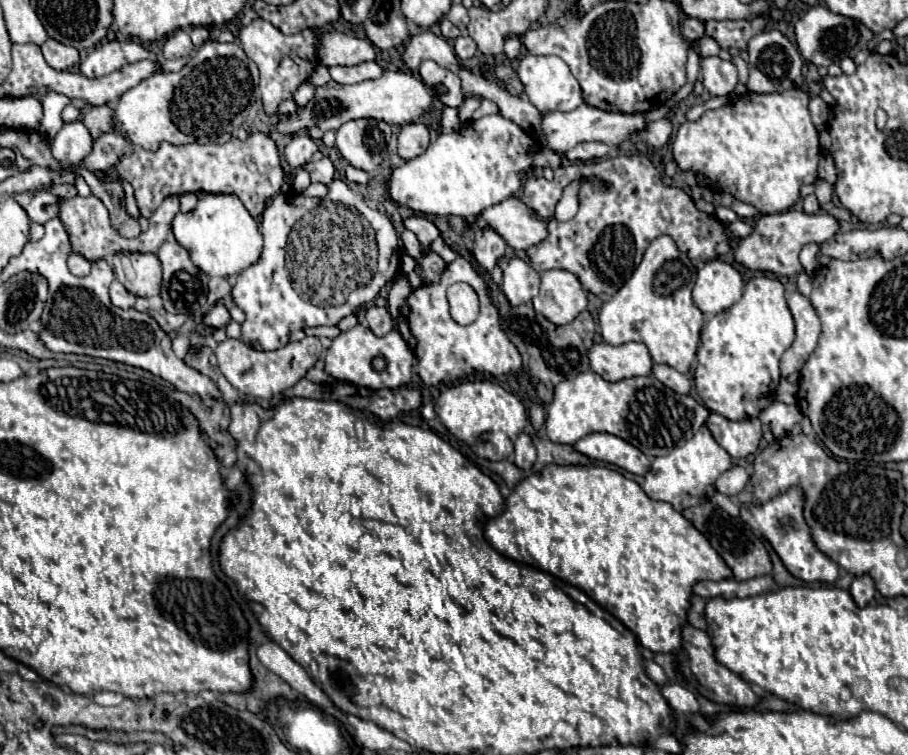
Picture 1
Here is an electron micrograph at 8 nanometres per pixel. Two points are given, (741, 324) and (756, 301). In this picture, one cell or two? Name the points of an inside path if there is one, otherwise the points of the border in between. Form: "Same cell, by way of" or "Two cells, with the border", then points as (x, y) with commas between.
Same cell, by way of (753, 315)

